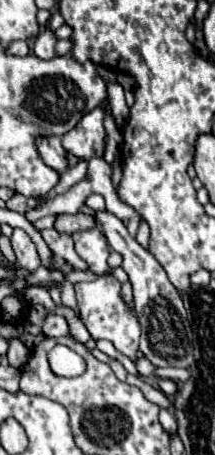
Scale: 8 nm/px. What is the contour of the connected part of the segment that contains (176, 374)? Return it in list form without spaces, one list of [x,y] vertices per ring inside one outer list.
[[[156,368],[156,376],[162,378],[162,372],[166,372],[166,378],[174,380],[174,382],[186,382],[188,380],[188,370],[180,370],[180,368]]]

